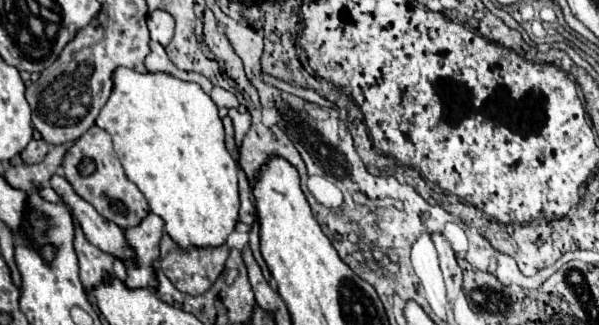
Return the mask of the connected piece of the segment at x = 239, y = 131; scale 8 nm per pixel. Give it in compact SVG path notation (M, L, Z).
M230 109L230 119L234 123L234 139L236 139L236 147L240 147L240 141L244 139L246 131L250 129L250 123L252 123L252 117L248 113L238 113L238 109Z

